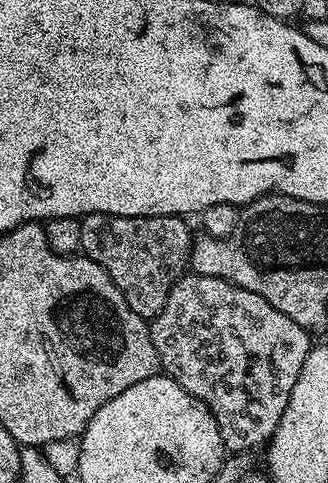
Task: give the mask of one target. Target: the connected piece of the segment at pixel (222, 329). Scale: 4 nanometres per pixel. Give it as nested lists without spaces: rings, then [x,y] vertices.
[[[183,273],[172,285],[172,289],[168,293],[168,301],[164,301],[164,309],[160,309],[156,318],[149,320],[149,325],[152,345],[156,345],[161,370],[171,379],[177,381],[185,391],[192,393],[192,397],[196,397],[210,410],[212,417],[216,417],[216,425],[220,429],[220,437],[224,441],[227,452],[242,453],[238,451],[250,451],[253,447],[258,446],[261,448],[273,437],[276,425],[280,425],[280,417],[284,415],[284,409],[288,405],[292,385],[296,385],[296,377],[300,377],[300,369],[304,369],[304,361],[312,346],[311,332],[296,325],[296,321],[292,321],[292,317],[284,317],[284,313],[280,313],[280,309],[275,309],[273,305],[268,305],[268,301],[264,301],[264,297],[260,297],[256,293],[248,293],[248,289],[240,289],[220,277],[208,277],[193,273]]]

